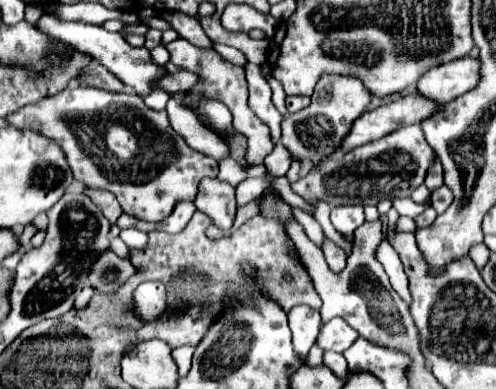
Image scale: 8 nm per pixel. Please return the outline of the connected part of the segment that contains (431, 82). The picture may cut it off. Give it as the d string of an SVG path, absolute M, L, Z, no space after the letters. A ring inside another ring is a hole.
M466 55L458 61L434 67L424 77L420 77L418 93L442 105L450 103L462 93L474 89L474 85L478 85L480 65L480 59L472 59L470 55Z

